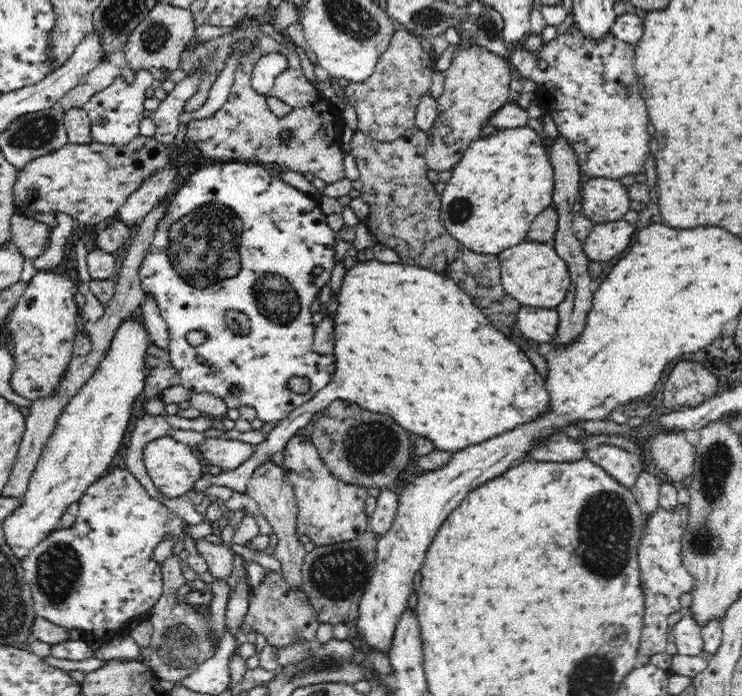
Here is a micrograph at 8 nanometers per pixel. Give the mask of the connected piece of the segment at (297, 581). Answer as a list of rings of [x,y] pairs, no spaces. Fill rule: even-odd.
[[[268,461],[259,466],[248,479],[246,493],[259,504],[260,510],[271,524],[274,531],[274,542],[270,551],[274,558],[282,563],[280,572],[284,575],[287,584],[298,590],[298,587],[303,584],[301,568],[307,553],[304,549],[304,544],[298,540],[298,532],[296,530],[298,507],[290,479],[280,465]]]

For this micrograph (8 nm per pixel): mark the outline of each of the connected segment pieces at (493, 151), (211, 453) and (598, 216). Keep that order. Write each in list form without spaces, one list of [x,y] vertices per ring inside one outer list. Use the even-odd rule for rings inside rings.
[[[527,124],[526,126],[517,126],[517,128],[498,129],[491,136],[473,141],[468,148],[464,151],[462,158],[457,162],[456,166],[451,170],[453,172],[452,178],[446,183],[444,192],[441,194],[441,206],[440,206],[440,219],[442,219],[442,225],[448,229],[448,233],[462,246],[466,246],[468,250],[476,251],[479,253],[499,255],[502,251],[517,246],[518,244],[527,241],[526,232],[529,230],[531,222],[534,221],[540,213],[544,212],[546,208],[550,208],[553,204],[553,192],[554,192],[554,172],[548,157],[548,152],[544,149],[543,138],[541,132],[534,132],[533,124]]]
[[[210,437],[200,448],[200,457],[221,470],[234,470],[254,452],[252,443],[239,440],[224,440],[220,437]]]
[[[592,177],[579,194],[579,205],[585,216],[596,225],[623,220],[622,217],[631,210],[630,193],[619,180]]]

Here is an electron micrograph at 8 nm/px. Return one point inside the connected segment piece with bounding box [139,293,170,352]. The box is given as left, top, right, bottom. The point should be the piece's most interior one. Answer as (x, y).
(148, 309)

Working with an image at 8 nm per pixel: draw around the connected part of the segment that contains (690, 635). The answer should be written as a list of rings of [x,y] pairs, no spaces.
[[[684,617],[672,628],[670,639],[678,647],[678,653],[685,656],[701,657],[705,655],[705,644],[701,626],[694,618]]]

